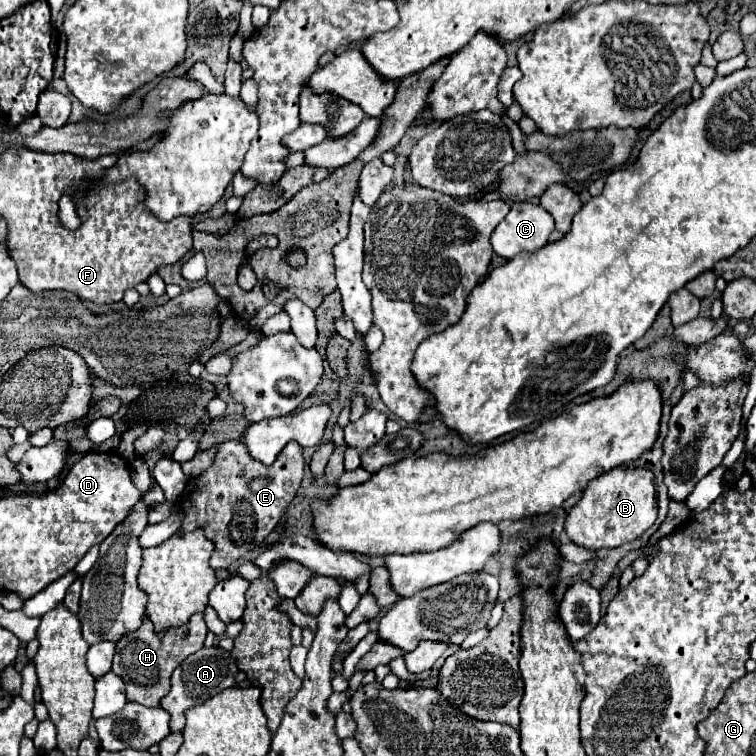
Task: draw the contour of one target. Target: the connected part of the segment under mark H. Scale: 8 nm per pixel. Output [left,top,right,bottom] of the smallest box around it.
[112,614,208,706]

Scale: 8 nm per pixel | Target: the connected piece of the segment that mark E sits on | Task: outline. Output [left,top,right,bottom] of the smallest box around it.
[178,440,304,570]

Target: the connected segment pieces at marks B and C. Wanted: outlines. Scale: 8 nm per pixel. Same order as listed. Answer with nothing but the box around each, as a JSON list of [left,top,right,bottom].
[[566,468,658,550],[492,202,554,260]]

